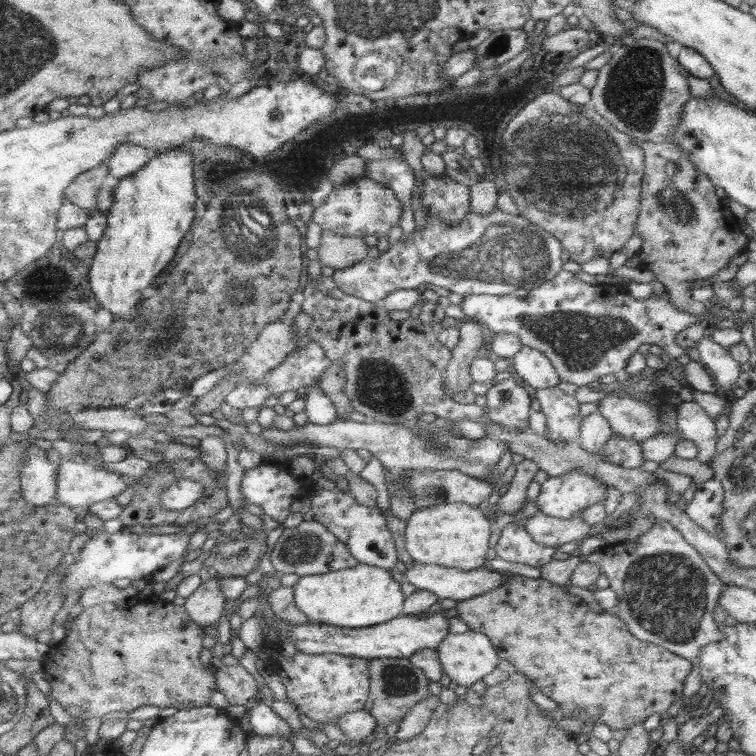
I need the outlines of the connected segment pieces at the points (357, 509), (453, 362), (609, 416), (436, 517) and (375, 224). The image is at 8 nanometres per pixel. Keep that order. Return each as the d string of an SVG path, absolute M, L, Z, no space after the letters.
M312 485L311 490L309 490L308 496L311 497L312 502L312 512L314 518L327 525L327 528L335 533L339 540L346 542L347 547L351 550L353 557L359 560L359 563L371 564L373 566L379 566L380 568L385 568L386 570L395 569L397 564L397 544L393 541L393 536L391 536L391 530L387 526L387 518L381 513L381 509L378 507L369 507L359 504L357 500L350 495L349 492L334 488L332 490L325 490L325 488L318 488Z
M466 319L460 327L460 342L452 351L443 382L448 395L471 390L474 382L471 367L484 346L484 336L482 325L475 320Z
M610 394L598 401L596 412L609 422L612 434L641 441L659 432L659 406L637 402L631 397L618 398Z
M467 503L439 504L419 508L406 521L405 549L413 561L439 564L463 571L473 571L487 565L492 521L486 511Z
M363 176L351 183L333 188L325 202L314 209L312 222L320 225L323 231L337 232L337 236L343 238L367 238L367 236L381 238L381 236L389 236L391 228L400 226L404 208L404 203L391 187L371 177Z

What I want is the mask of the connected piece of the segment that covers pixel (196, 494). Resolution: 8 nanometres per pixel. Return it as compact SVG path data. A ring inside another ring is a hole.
M179 477L165 491L161 491L158 502L166 510L181 511L200 501L205 491L205 485L198 480L193 480L191 477Z

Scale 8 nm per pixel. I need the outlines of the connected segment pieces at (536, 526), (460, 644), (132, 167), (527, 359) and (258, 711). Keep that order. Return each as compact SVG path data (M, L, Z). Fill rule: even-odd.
M537 511L525 519L523 527L533 540L547 547L560 547L566 542L581 541L591 534L591 525L584 523L580 516L563 519Z
M473 629L447 635L437 651L444 673L465 688L479 680L484 681L501 659L491 637Z
M133 142L121 144L115 148L115 154L107 160L110 163L110 176L123 179L123 177L133 175L143 170L143 166L147 165L155 155L155 151L136 146Z
M520 346L514 360L514 375L526 387L532 389L555 386L559 382L557 373L551 361L543 356L539 350Z
M258 692L255 696L255 704L245 710L249 714L252 726L249 737L257 733L263 736L291 738L295 732L289 726L289 722L285 722L271 706L267 706L265 702L262 702L262 699L263 695Z

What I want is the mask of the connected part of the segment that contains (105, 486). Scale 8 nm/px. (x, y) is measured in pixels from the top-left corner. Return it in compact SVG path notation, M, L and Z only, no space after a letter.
M63 459L59 465L58 502L84 509L95 502L127 493L122 476L101 465Z

